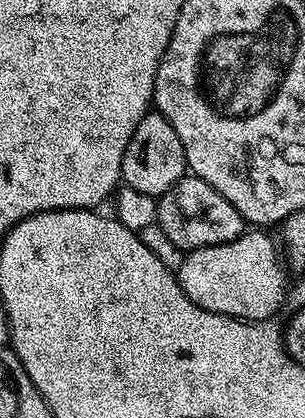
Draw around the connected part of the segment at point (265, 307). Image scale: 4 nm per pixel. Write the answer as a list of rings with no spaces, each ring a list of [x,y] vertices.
[[[253,228],[240,234],[234,242],[218,246],[198,246],[184,255],[182,266],[176,270],[177,282],[195,305],[213,314],[225,314],[229,318],[244,318],[247,322],[264,322],[274,317],[277,309],[286,305],[287,283],[285,266],[278,243],[261,228]]]

